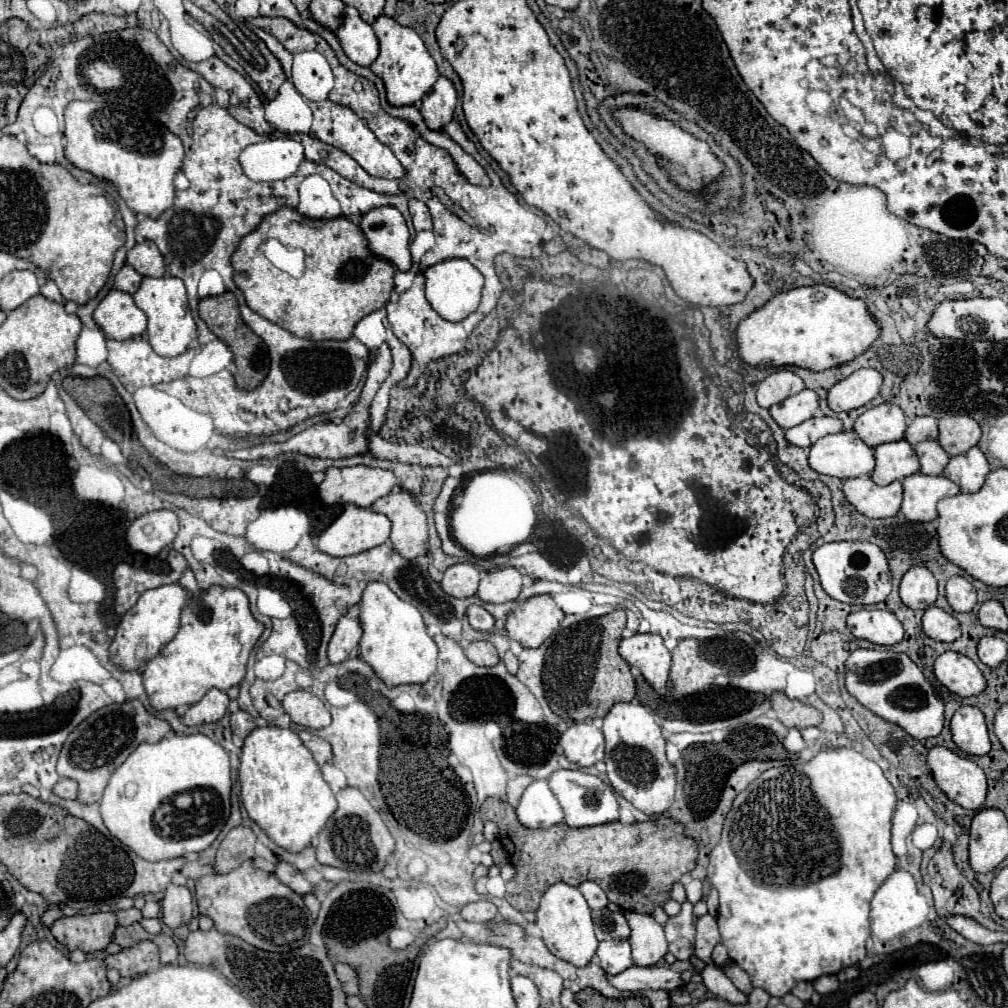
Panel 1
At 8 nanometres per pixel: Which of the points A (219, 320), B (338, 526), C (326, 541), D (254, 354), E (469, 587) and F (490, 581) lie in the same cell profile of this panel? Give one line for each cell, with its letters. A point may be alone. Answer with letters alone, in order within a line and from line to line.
A D
B C
E
F

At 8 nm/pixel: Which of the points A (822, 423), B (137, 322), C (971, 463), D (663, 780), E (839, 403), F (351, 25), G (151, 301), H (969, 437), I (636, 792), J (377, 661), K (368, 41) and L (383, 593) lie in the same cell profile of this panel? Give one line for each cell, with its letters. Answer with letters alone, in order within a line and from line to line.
A
B
C
D I
E
F K
G
H
J L

